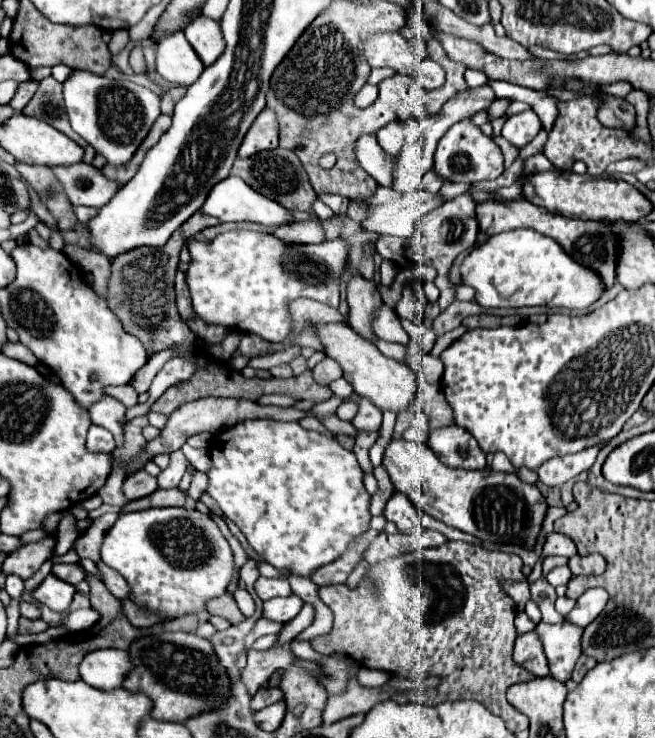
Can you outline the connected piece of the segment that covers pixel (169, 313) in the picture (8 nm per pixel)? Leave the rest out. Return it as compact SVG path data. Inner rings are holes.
M194 213L188 221L184 221L184 225L180 225L180 229L176 229L176 233L172 233L166 245L140 247L124 253L122 257L128 257L126 271L116 271L120 267L116 267L116 263L112 261L112 277L108 283L108 305L122 321L124 329L136 335L144 343L146 351L158 353L170 345L188 347L196 339L196 335L188 329L188 325L178 315L176 295L174 295L174 275L176 275L178 257L184 241L192 239L198 231L218 223L220 221L216 221L214 217Z

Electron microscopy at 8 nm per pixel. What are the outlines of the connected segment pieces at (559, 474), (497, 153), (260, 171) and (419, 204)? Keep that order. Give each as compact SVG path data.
M600 441L600 445L592 445L588 449L582 449L580 453L572 453L572 455L564 455L564 457L554 457L548 459L544 465L540 465L540 469L536 471L540 481L548 487L558 487L564 485L566 481L574 479L578 473L588 471L594 461L596 455L600 453L600 449L606 445L608 441Z
M472 117L458 121L458 125L452 125L444 137L438 141L436 153L434 153L434 171L450 181L464 181L474 183L482 179L496 179L504 171L504 159L500 147L494 143L492 137L486 137L480 127L472 125Z
M272 149L272 151L262 151L256 153L248 159L236 159L234 167L232 167L232 175L242 177L254 191L258 191L264 197L274 199L276 203L280 203L282 207L294 211L310 211L312 209L312 201L316 201L316 193L310 185L310 179L300 163L300 159L296 157L296 153L288 151L288 149Z
M412 191L404 193L402 197L374 207L372 215L362 223L364 231L374 231L374 233L388 233L388 235L398 235L398 237L410 237L414 233L416 221L442 205L440 197L434 193L426 191Z

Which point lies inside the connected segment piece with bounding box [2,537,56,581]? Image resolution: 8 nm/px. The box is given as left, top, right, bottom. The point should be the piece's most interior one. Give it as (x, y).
(24, 563)

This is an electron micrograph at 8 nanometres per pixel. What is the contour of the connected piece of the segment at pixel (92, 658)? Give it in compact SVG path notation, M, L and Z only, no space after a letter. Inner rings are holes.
M98 649L88 653L80 663L80 677L100 691L114 691L122 687L124 673L132 669L128 651L120 649Z

